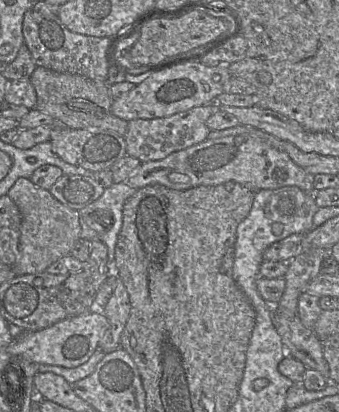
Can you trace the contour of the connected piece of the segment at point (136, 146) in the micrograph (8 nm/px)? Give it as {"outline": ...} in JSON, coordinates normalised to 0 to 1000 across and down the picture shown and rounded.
{"outline":[[[631,245],[625,252],[572,260],[496,284],[375,294],[378,316],[366,328],[375,376],[425,396],[478,388],[513,369],[587,350],[617,333],[611,291],[640,267],[646,257]]]}

